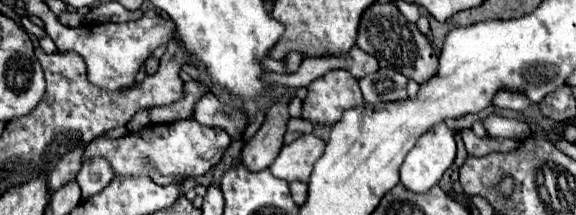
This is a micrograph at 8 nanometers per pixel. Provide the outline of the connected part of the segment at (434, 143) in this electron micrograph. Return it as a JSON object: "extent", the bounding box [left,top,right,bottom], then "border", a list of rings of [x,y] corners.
{"extent":[400,122,456,194],"border":[[[442,122],[438,128],[424,134],[416,142],[416,146],[408,152],[400,168],[400,182],[416,194],[428,192],[452,166],[454,158],[456,158],[454,132]]]}

